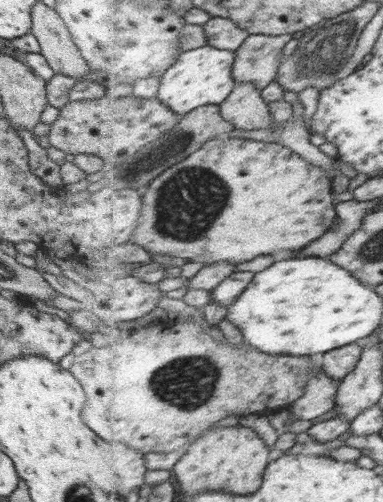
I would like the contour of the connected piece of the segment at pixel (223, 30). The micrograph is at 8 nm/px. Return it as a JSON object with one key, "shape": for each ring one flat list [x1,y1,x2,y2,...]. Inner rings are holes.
{"shape":[[211,17,204,29,209,45,220,50,236,52,251,36,250,31,243,30,233,19,224,17]]}

